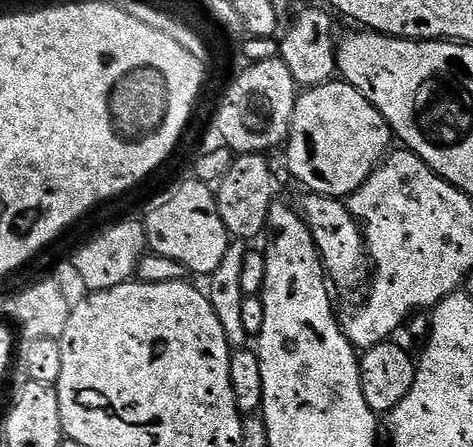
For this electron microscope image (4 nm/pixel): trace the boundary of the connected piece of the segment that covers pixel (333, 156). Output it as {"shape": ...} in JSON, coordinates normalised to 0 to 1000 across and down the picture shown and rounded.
{"shape":[[[702,177],[683,190],[643,197],[626,215],[615,291],[603,318],[607,378],[643,414],[643,425],[679,441],[734,445],[772,412],[791,378],[801,376],[829,331],[827,315],[831,318],[831,300],[805,248],[797,248],[797,239],[778,230],[763,204],[755,204],[732,181]]]}

